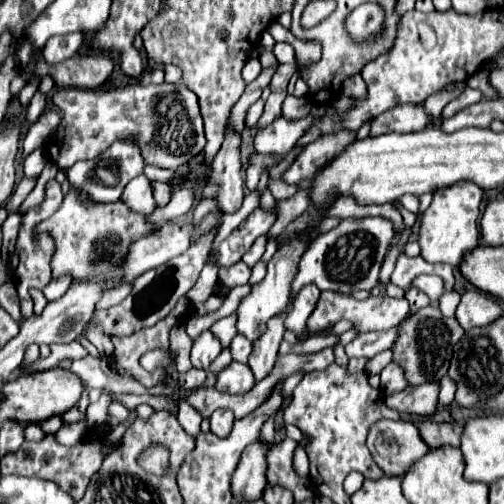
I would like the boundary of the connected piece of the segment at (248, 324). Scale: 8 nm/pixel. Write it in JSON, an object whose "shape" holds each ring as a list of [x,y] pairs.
{"shape":[[[313,222],[307,230],[301,230],[299,234],[295,234],[293,238],[285,240],[279,250],[273,254],[273,258],[267,262],[267,276],[253,286],[251,294],[245,296],[237,308],[237,330],[239,334],[247,336],[251,342],[255,342],[259,338],[259,334],[263,334],[263,330],[267,330],[267,322],[275,316],[275,314],[283,314],[283,310],[287,310],[287,302],[291,298],[291,278],[295,278],[295,266],[299,264],[299,258],[303,254],[303,250],[307,248],[309,234],[315,232],[319,228],[319,222]]]}

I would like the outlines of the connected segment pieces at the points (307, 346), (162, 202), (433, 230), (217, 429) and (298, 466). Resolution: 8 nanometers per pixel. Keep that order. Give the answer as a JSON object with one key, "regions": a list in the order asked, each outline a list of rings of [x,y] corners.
{"regions":[[[[312,335],[296,344],[290,344],[283,340],[280,344],[278,354],[286,355],[289,353],[307,354],[314,353],[327,347],[334,347],[339,340],[339,335],[318,336]]],[[[172,180],[171,182],[161,182],[161,181],[151,181],[152,183],[152,188],[153,188],[153,197],[157,203],[157,206],[165,206],[169,203],[170,199],[171,199],[171,186],[172,183],[175,180]]],[[[457,182],[447,190],[435,190],[431,206],[419,216],[421,228],[417,234],[417,242],[421,246],[421,256],[427,258],[427,262],[445,262],[457,266],[461,256],[479,244],[477,218],[481,198],[483,190],[479,190],[479,186],[475,186],[473,182]]],[[[217,410],[209,416],[209,424],[211,424],[211,432],[219,438],[225,438],[229,432],[231,432],[231,426],[233,426],[233,412],[229,410]]],[[[297,446],[295,454],[293,454],[293,470],[299,476],[309,476],[309,460],[307,460],[307,454],[305,454],[303,446]]]]}

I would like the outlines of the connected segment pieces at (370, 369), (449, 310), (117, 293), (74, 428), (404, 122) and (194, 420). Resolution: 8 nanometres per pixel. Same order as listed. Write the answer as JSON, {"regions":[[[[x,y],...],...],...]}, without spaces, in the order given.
{"regions":[[[[385,350],[385,352],[381,352],[379,356],[375,356],[375,358],[371,358],[371,360],[367,362],[365,372],[367,372],[367,374],[379,374],[389,362],[391,362],[391,350]]],[[[447,292],[439,298],[439,310],[443,312],[443,316],[447,318],[455,318],[455,310],[457,310],[457,304],[459,304],[459,294],[457,292]]],[[[121,284],[117,290],[109,290],[109,292],[105,292],[103,298],[101,298],[99,304],[97,304],[97,310],[107,310],[107,308],[119,304],[129,292],[131,292],[131,284]]],[[[83,418],[77,422],[63,424],[55,436],[57,436],[57,442],[63,446],[77,446],[85,436],[85,432],[87,432],[87,420]]],[[[423,104],[395,106],[395,108],[383,112],[379,118],[371,120],[371,132],[369,132],[369,136],[379,136],[379,134],[387,134],[387,132],[423,130],[431,122],[433,122],[433,118],[425,112]]],[[[183,400],[179,402],[179,412],[175,414],[175,418],[188,434],[191,434],[191,436],[199,434],[199,424],[201,424],[203,418],[187,402],[183,402]]]]}

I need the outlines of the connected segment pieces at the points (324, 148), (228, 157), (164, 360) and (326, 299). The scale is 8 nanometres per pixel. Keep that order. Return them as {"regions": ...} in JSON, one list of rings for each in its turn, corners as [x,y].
{"regions":[[[[343,130],[343,134],[327,134],[327,138],[311,142],[311,146],[305,146],[291,168],[285,172],[283,180],[289,184],[303,184],[311,178],[311,174],[315,174],[315,170],[319,170],[319,166],[323,166],[323,162],[327,162],[327,158],[331,158],[331,154],[339,154],[347,142],[355,140],[357,134],[347,134],[347,130]]],[[[227,120],[225,140],[213,160],[213,172],[211,172],[211,180],[221,184],[217,202],[223,212],[238,211],[245,197],[243,189],[245,179],[239,146],[241,146],[241,134],[237,130],[231,130],[231,124]]],[[[153,350],[153,352],[147,352],[143,358],[141,358],[141,366],[145,370],[153,370],[157,366],[165,366],[169,368],[171,362],[173,362],[175,354],[173,352],[163,352],[163,350]]],[[[321,292],[321,298],[311,314],[311,318],[307,320],[307,328],[309,328],[309,334],[329,326],[329,324],[335,324],[339,320],[351,320],[355,330],[359,332],[369,332],[369,330],[389,330],[393,326],[399,324],[409,314],[409,304],[405,298],[401,300],[395,300],[395,298],[367,298],[367,300],[355,300],[351,296],[343,296],[339,292]]]]}

